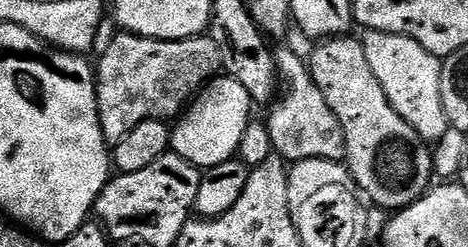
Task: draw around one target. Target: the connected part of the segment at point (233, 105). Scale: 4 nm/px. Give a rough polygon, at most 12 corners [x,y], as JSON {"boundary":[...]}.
{"boundary":[[238,80],[207,83],[171,149],[205,170],[237,157],[254,118]]}

